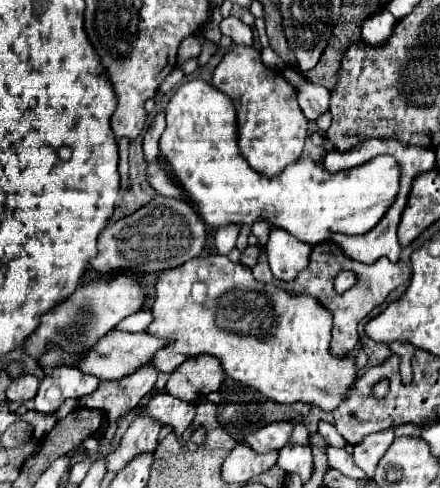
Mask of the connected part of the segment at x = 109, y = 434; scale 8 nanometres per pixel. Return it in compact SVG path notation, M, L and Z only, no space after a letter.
M146 364L138 368L138 372L126 378L114 382L102 382L96 392L80 398L82 408L98 408L106 412L108 427L101 438L103 442L112 442L117 430L118 418L138 408L142 400L154 390L156 374L158 370L152 364Z

